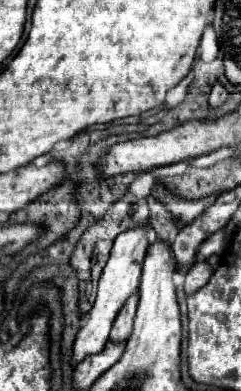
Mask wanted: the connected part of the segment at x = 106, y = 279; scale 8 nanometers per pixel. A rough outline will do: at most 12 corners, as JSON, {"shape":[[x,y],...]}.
{"shape":[[148,224],[122,232],[70,366],[104,350],[114,318],[138,292]]}

